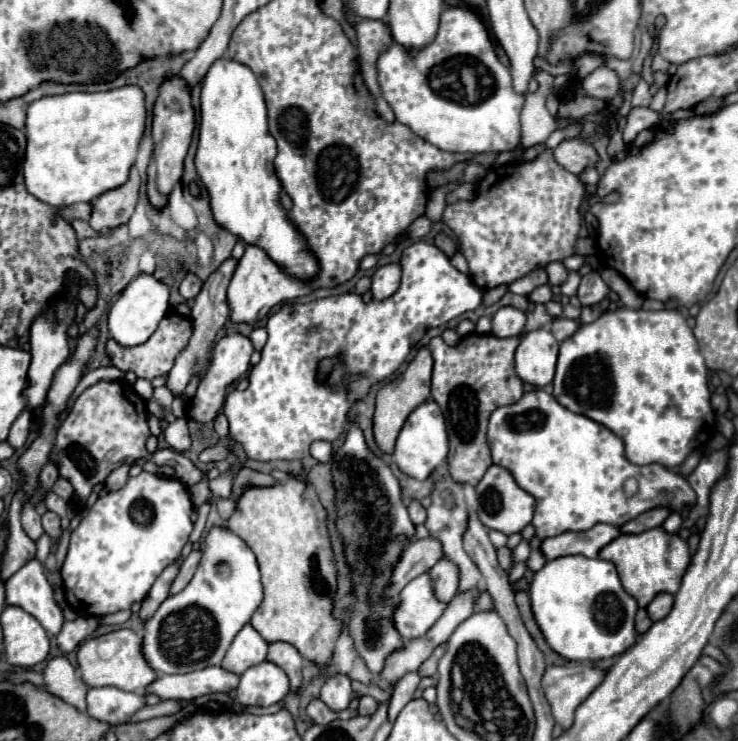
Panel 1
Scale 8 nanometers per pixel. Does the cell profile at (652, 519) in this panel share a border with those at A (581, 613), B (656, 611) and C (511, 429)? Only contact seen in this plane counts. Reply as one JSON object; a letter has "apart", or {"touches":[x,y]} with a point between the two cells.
{"A":"apart","B":"apart","C":{"touches":[645,511]}}

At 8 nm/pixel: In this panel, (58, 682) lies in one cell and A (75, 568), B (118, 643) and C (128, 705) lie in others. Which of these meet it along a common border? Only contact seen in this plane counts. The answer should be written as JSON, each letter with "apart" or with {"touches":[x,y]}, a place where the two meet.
{"A":"apart","B":{"touches":[82,678]},"C":{"touches":[85,699]}}

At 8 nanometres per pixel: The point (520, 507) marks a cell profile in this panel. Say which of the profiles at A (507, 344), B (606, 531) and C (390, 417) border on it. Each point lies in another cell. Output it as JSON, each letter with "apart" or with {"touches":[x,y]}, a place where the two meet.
{"A":{"touches":[484,473]},"B":"apart","C":"apart"}

